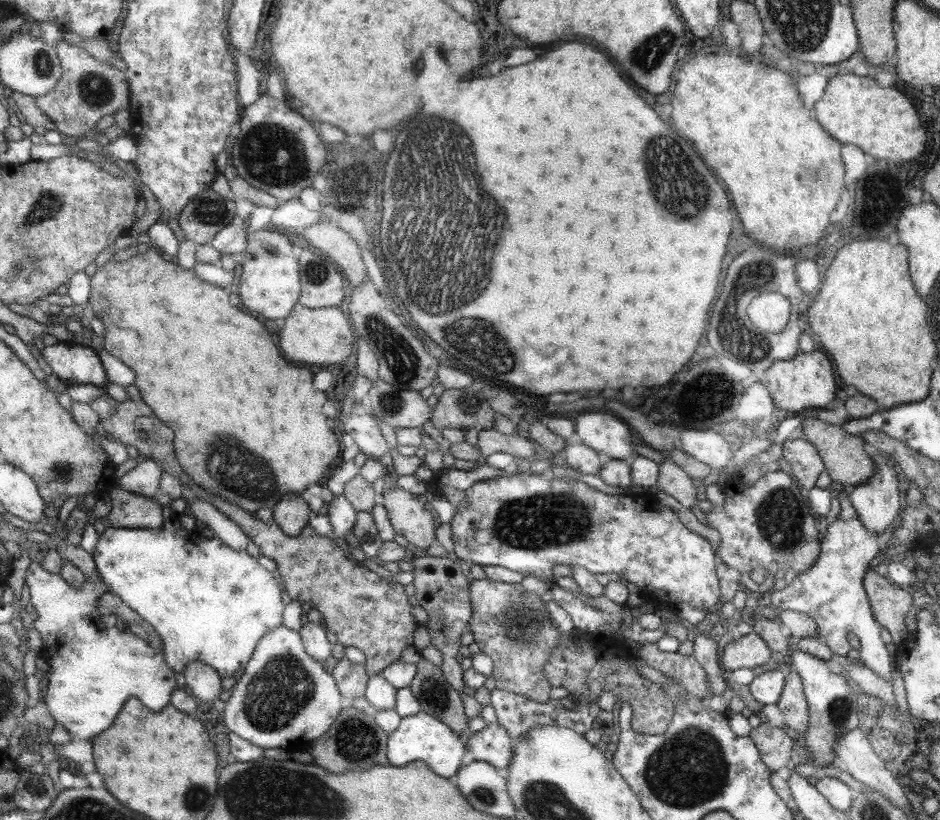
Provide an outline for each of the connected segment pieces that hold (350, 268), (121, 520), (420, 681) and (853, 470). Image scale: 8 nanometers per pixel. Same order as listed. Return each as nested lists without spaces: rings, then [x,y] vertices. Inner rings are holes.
[[[320,222],[320,224],[306,228],[302,232],[302,236],[312,246],[324,250],[326,254],[330,254],[334,258],[334,262],[348,276],[349,286],[352,286],[352,290],[369,278],[368,270],[362,264],[364,260],[360,260],[360,252],[358,252],[356,242],[346,232],[342,232],[340,228],[336,228],[336,226],[330,228],[326,222],[324,224]]]
[[[118,485],[108,492],[113,500],[113,509],[108,518],[116,528],[162,528],[165,506],[152,502],[152,498],[128,492]]]
[[[420,659],[416,664],[416,676],[408,687],[420,702],[421,711],[451,726],[460,736],[468,732],[469,719],[461,694],[450,686],[438,666],[427,659]]]
[[[816,417],[803,422],[800,432],[806,434],[806,438],[822,455],[822,461],[824,461],[832,481],[839,482],[844,486],[852,484],[852,486],[856,487],[864,484],[866,480],[870,480],[875,475],[875,461],[866,454],[862,436],[852,436],[841,426],[826,424]]]

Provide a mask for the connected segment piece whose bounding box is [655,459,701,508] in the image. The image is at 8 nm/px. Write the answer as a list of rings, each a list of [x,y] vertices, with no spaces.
[[[665,459],[664,462],[658,464],[658,469],[660,472],[658,472],[655,489],[670,494],[686,508],[692,508],[698,504],[701,497],[697,496],[696,486],[680,466],[672,460]]]

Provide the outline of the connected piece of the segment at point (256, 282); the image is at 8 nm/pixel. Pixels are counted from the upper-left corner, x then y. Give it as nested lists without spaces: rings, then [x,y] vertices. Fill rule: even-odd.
[[[263,229],[248,231],[247,239],[247,248],[241,262],[243,272],[238,286],[240,300],[246,308],[270,320],[286,318],[298,302],[302,290],[298,260],[292,254],[292,244],[284,234]]]

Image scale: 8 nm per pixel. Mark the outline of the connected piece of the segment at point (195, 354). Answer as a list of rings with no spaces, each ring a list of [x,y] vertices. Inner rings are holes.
[[[152,247],[147,253],[137,254],[126,262],[110,260],[98,268],[93,276],[93,289],[88,309],[93,316],[100,317],[106,326],[107,342],[103,348],[106,348],[110,354],[114,354],[116,358],[124,360],[136,371],[135,386],[140,390],[139,394],[143,401],[153,410],[154,415],[174,431],[173,445],[181,467],[208,494],[223,497],[224,500],[231,501],[232,504],[237,504],[248,512],[256,513],[260,508],[275,507],[283,496],[292,494],[301,496],[310,484],[322,482],[335,470],[336,460],[340,456],[340,446],[334,432],[328,428],[326,414],[322,412],[326,394],[314,390],[314,382],[312,382],[314,374],[312,372],[308,374],[308,370],[304,368],[290,366],[280,356],[278,346],[272,342],[268,330],[252,316],[230,306],[230,296],[222,288],[218,288],[218,285],[212,286],[210,282],[198,278],[193,269],[180,268],[176,261],[158,254]]]

